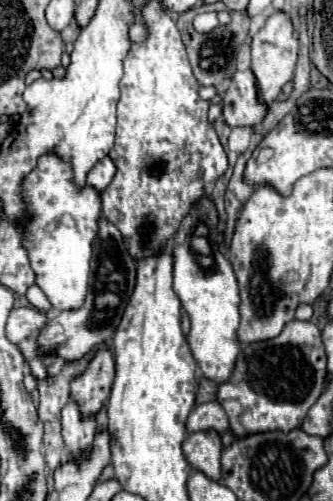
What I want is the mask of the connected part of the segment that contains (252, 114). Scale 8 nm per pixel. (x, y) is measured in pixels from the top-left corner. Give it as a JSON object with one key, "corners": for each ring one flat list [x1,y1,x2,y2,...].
{"corners":[[251,70,235,72,223,96,223,120,231,128,257,126,265,118,265,106,257,100,255,76]]}

